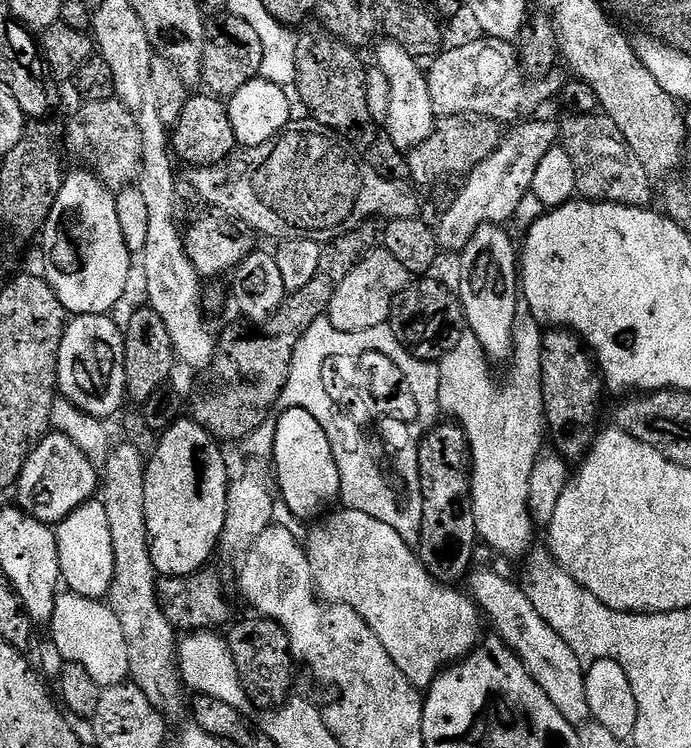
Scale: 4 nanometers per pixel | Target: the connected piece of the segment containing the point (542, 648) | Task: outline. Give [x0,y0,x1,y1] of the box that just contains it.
[466,570,592,726]

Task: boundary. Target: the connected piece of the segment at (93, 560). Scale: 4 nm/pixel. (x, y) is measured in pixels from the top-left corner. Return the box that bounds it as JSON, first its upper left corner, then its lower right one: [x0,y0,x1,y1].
[56,498,115,600]

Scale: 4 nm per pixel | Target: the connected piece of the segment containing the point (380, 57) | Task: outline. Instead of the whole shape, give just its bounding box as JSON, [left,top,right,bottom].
[374,42,438,150]

